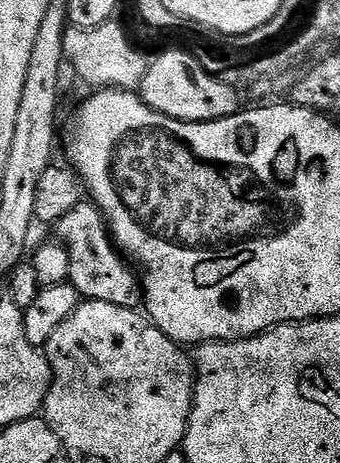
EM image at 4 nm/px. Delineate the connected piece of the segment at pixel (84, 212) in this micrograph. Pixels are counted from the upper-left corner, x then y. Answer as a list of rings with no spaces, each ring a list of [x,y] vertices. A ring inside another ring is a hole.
[[[79,204],[63,216],[56,224],[57,237],[68,254],[71,286],[83,299],[92,302],[107,302],[117,306],[133,307],[134,297],[140,294],[140,278],[135,267],[120,253],[114,245],[110,231],[106,229],[106,220],[97,206]]]

